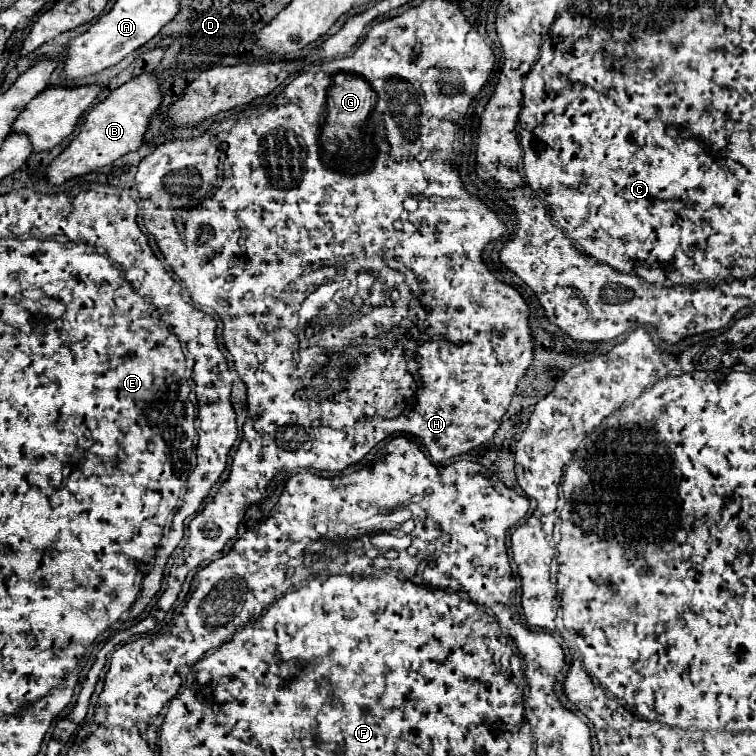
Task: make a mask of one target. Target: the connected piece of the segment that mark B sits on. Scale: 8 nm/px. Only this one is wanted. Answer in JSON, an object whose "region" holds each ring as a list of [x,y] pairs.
{"region":[[[144,73],[120,85],[118,89],[110,91],[110,95],[104,101],[100,101],[86,113],[80,133],[72,139],[72,143],[46,167],[44,173],[46,181],[50,185],[62,185],[72,177],[94,173],[100,167],[114,163],[122,155],[136,151],[142,145],[150,117],[158,113],[160,103],[162,103],[162,93],[158,81],[150,73]]]}

